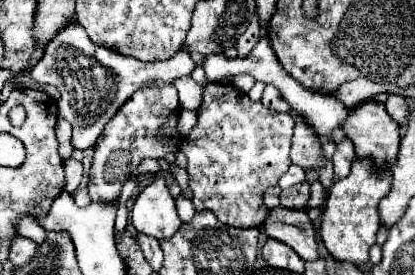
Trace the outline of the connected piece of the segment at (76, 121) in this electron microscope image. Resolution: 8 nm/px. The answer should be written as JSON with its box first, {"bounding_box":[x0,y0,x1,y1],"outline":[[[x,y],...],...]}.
{"bounding_box":[28,19,196,149],"outline":[[[74,19],[64,25],[54,39],[44,47],[42,59],[28,69],[28,77],[42,85],[56,85],[62,93],[62,101],[58,101],[58,115],[64,117],[72,125],[72,145],[74,149],[86,149],[96,143],[104,125],[116,115],[116,111],[142,87],[158,85],[158,83],[174,83],[190,75],[196,69],[196,63],[182,49],[166,61],[142,63],[134,57],[120,55],[112,49],[100,47],[92,43],[84,31],[84,27]]]}

